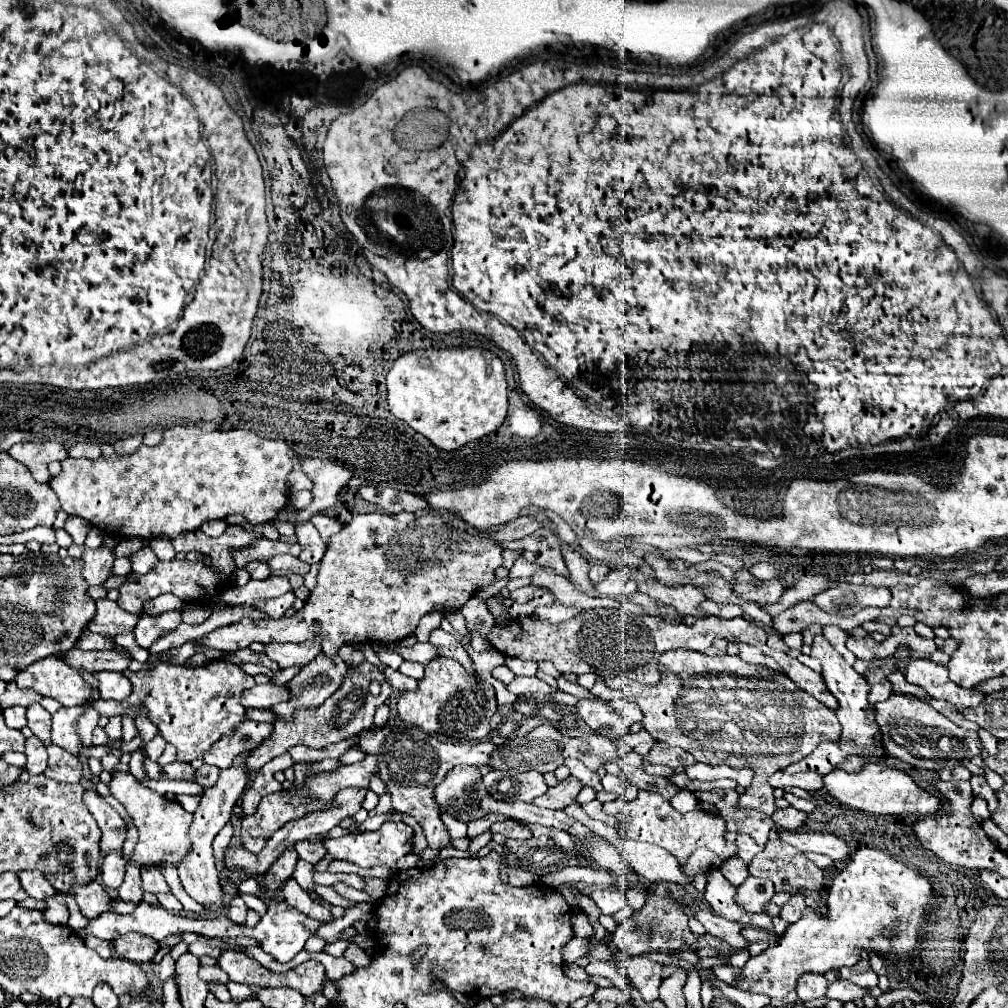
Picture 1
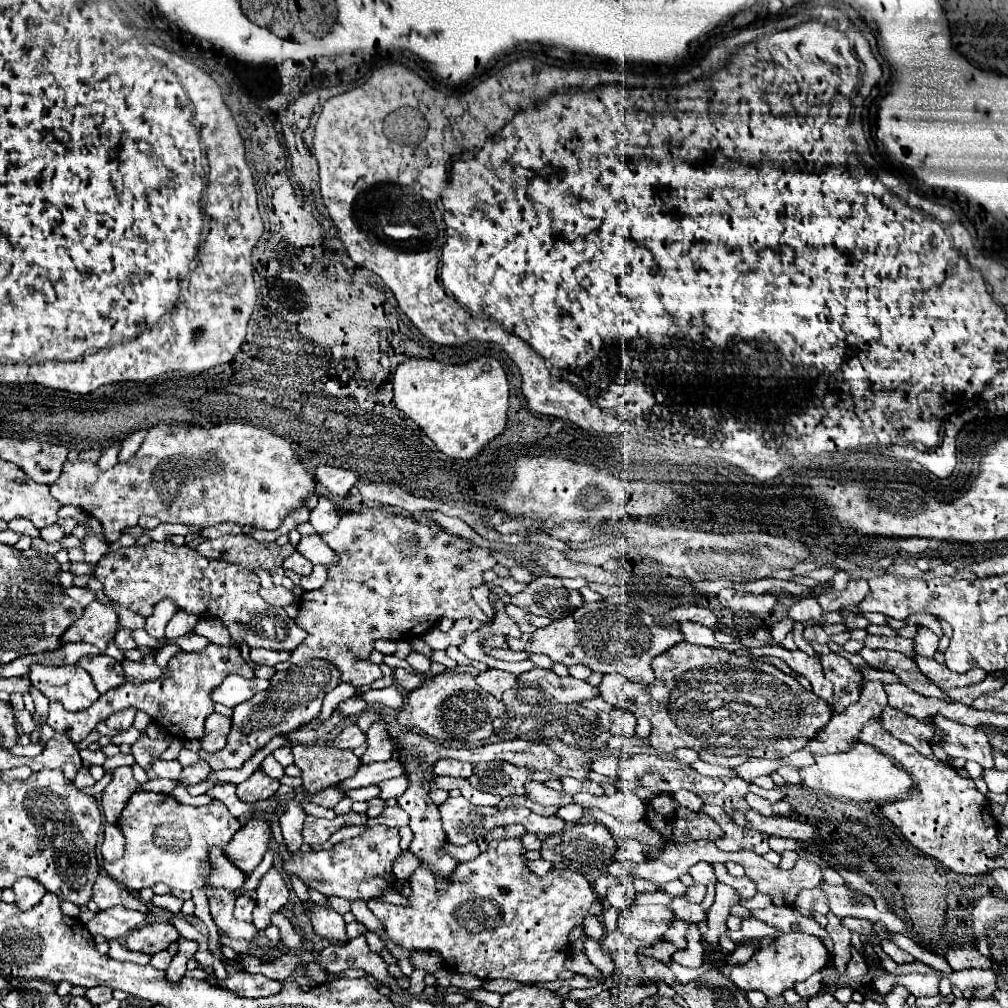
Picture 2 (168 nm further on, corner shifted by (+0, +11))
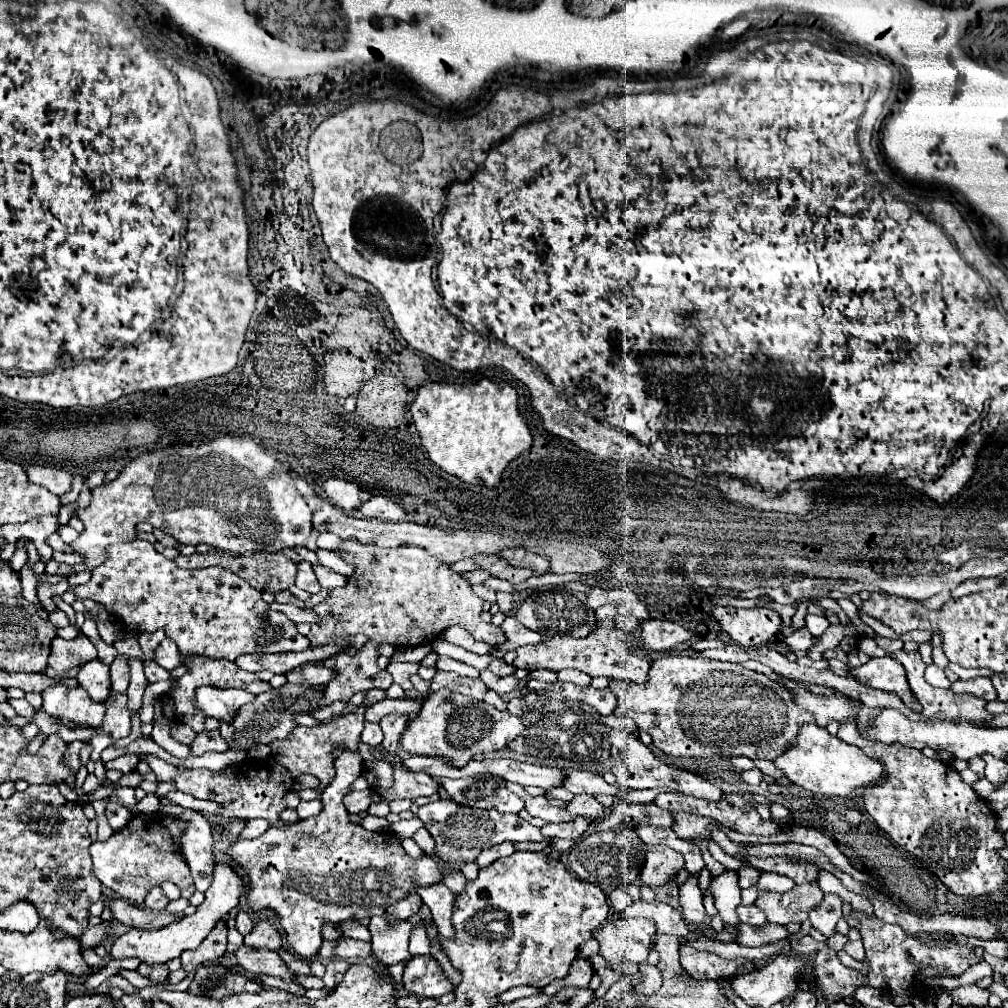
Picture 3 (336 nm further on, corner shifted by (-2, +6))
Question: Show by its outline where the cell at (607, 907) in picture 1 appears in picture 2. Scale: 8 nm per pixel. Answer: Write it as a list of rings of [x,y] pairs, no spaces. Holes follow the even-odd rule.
[[[625,878],[621,884],[613,884],[609,890],[607,890],[607,902],[617,908],[619,912],[627,910],[635,898],[635,888],[633,888],[633,880],[631,878]]]

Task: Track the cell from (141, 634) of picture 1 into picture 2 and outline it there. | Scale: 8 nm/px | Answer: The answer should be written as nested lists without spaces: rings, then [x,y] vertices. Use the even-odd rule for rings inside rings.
[[[121,628],[121,630],[115,634],[115,644],[117,644],[117,648],[119,648],[121,652],[127,652],[129,648],[135,648],[135,642],[133,642],[133,638],[131,638],[131,630]]]

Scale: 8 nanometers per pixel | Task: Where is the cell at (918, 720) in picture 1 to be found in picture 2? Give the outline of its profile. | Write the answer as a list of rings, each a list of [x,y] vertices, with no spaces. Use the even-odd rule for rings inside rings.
[[[935,716],[935,724],[947,734],[943,740],[943,748],[951,758],[973,760],[985,770],[993,768],[993,748],[983,732],[975,732],[975,728],[957,724],[943,716]]]

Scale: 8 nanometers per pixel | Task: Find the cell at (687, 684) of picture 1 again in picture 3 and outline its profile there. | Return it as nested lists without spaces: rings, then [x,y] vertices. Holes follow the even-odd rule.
[[[665,653],[665,657],[651,663],[649,681],[645,685],[613,679],[609,689],[617,697],[615,715],[631,717],[639,731],[647,731],[653,737],[653,745],[671,757],[745,755],[749,759],[777,759],[789,749],[789,745],[793,745],[801,725],[813,721],[809,711],[793,705],[793,693],[789,693],[779,681],[749,671],[739,663],[723,663],[697,655]]]

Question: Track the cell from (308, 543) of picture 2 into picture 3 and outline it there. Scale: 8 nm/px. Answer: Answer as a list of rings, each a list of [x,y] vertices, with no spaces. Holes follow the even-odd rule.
[[[313,565],[313,571],[315,571],[319,583],[321,583],[325,589],[333,589],[333,587],[345,585],[345,577],[339,575],[339,573],[335,573],[333,569],[329,569],[329,567],[325,567],[325,565]]]

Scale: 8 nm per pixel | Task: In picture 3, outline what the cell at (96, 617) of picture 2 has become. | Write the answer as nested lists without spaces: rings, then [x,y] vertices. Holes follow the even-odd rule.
[[[83,633],[71,641],[63,641],[61,637],[55,637],[45,675],[57,681],[65,677],[75,677],[77,669],[81,669],[81,665],[93,661],[95,657],[97,657],[95,645]]]

